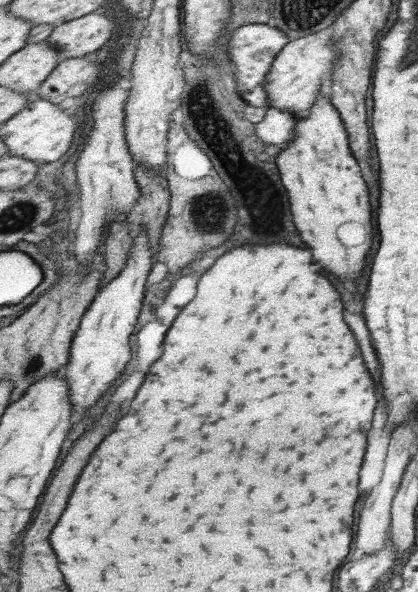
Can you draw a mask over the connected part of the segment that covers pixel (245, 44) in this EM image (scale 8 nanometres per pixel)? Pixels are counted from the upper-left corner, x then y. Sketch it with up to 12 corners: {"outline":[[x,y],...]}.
{"outline":[[247,24],[229,39],[229,64],[250,105],[269,107],[268,74],[291,41]]}

